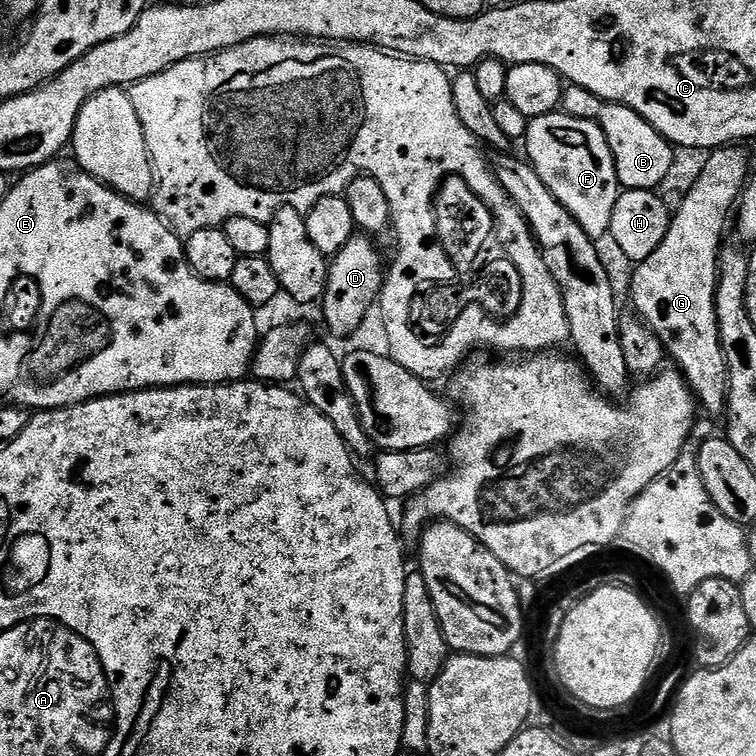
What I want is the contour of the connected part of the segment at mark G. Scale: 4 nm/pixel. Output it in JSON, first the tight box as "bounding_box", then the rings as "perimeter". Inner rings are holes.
{"bounding_box":[634,146,750,413],"perimeter":[[[725,146],[709,151],[708,165],[700,172],[700,180],[696,180],[692,184],[692,189],[684,196],[684,204],[680,204],[674,208],[674,218],[668,221],[668,236],[662,238],[662,246],[658,246],[658,250],[654,250],[654,254],[650,254],[650,258],[639,261],[635,265],[636,268],[636,305],[634,311],[637,316],[641,317],[645,324],[651,324],[652,329],[658,333],[662,346],[666,349],[669,357],[676,356],[675,367],[684,373],[685,380],[690,382],[690,387],[693,396],[698,398],[698,404],[701,409],[704,408],[708,412],[723,413],[726,408],[726,373],[724,371],[724,355],[722,354],[722,346],[720,339],[716,333],[716,282],[718,279],[718,261],[720,258],[720,249],[722,241],[720,239],[724,236],[724,227],[729,227],[730,213],[733,211],[734,205],[739,201],[742,195],[742,182],[747,181],[750,175],[748,169],[748,156],[743,152],[743,147],[740,146]]]}

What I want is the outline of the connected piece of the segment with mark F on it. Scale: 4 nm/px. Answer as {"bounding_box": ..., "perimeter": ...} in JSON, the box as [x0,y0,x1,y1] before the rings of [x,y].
{"bounding_box":[522,111,621,241],"perimeter":[[[554,111],[528,121],[528,133],[522,141],[528,147],[526,159],[546,182],[546,190],[566,206],[566,210],[586,230],[594,241],[603,241],[610,233],[610,222],[614,218],[614,206],[621,194],[618,170],[614,166],[614,154],[606,142],[606,134],[595,120],[583,120]]]}

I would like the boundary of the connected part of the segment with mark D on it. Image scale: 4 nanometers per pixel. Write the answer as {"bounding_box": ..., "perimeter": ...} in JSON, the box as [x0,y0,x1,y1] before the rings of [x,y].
{"bounding_box":[322,234,386,338],"perimeter":[[[364,234],[352,236],[350,242],[346,242],[346,246],[342,246],[342,250],[338,250],[338,254],[331,257],[328,265],[328,281],[326,282],[322,307],[324,307],[324,324],[336,336],[352,338],[355,331],[358,330],[358,326],[362,324],[366,312],[379,301],[380,290],[384,286],[386,268],[385,265],[380,265],[379,250],[368,240],[371,239]]]}

